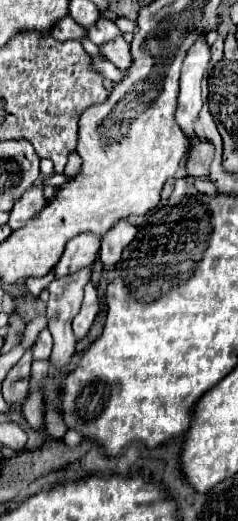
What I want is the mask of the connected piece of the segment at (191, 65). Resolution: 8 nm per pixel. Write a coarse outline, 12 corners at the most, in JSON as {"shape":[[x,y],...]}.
{"shape":[[199,34],[181,70],[177,122],[195,138],[203,106],[201,82],[209,72],[211,48]]}

